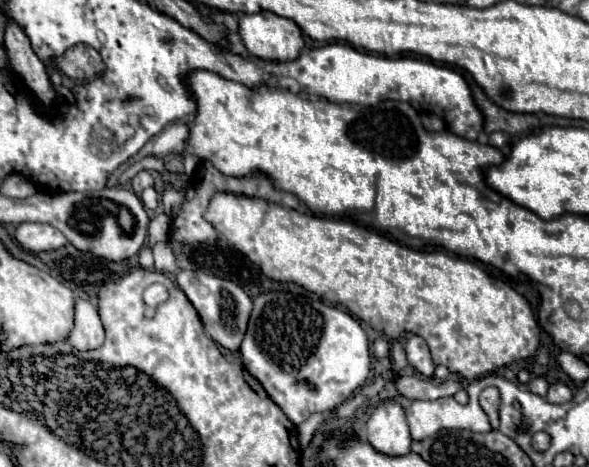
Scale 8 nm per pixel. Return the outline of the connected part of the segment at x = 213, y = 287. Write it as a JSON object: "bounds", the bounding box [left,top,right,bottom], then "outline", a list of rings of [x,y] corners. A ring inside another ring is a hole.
{"bounds":[176,269,252,351],"outline":[[[184,269],[176,275],[176,283],[184,291],[184,295],[190,299],[194,309],[198,311],[204,331],[222,347],[226,347],[230,351],[238,351],[240,341],[246,333],[250,311],[252,311],[252,299],[244,293],[244,289],[228,279],[220,279],[210,273],[184,271]]]}

